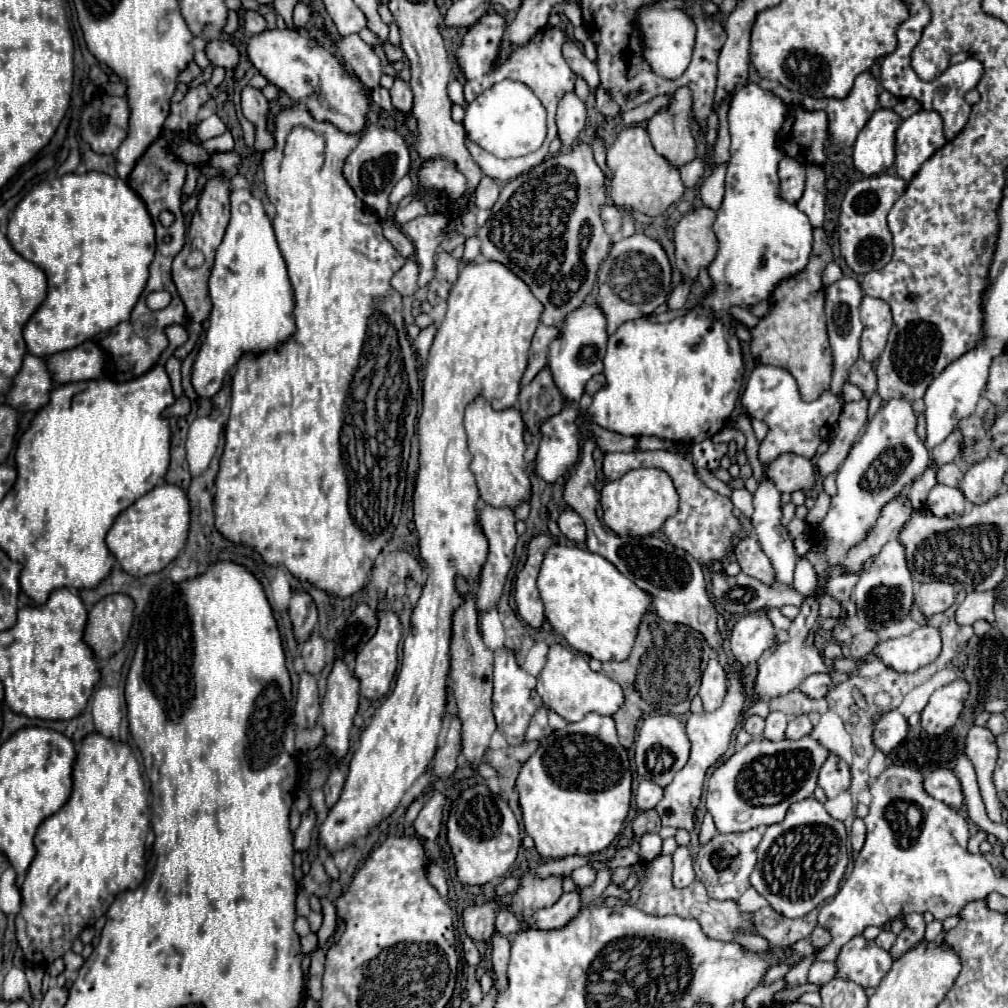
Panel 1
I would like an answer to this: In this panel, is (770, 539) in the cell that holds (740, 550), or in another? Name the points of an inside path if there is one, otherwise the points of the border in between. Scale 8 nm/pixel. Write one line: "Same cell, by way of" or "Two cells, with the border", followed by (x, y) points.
Two cells, with the border (754, 536), (763, 548), (765, 555), (771, 560), (773, 569), (775, 569), (775, 585)

